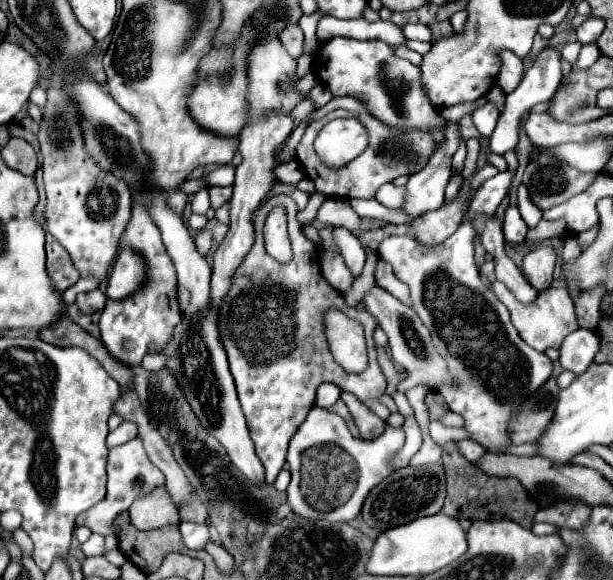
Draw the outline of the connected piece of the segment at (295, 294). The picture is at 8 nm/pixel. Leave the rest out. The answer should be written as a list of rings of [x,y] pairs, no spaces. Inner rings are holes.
[[[285,194],[271,196],[269,200],[265,200],[259,206],[259,210],[253,216],[255,244],[249,250],[249,254],[243,258],[243,262],[239,264],[239,270],[235,270],[235,274],[233,274],[231,288],[229,288],[227,296],[223,298],[223,302],[219,306],[219,322],[217,322],[219,324],[219,340],[221,340],[221,344],[227,352],[229,368],[231,368],[231,374],[233,374],[233,380],[235,380],[235,386],[237,386],[237,394],[239,394],[243,414],[247,418],[249,434],[251,434],[251,440],[255,444],[255,452],[257,452],[259,460],[265,466],[267,484],[273,484],[279,470],[283,468],[289,438],[293,436],[297,426],[307,418],[309,410],[315,404],[315,392],[323,382],[333,382],[343,392],[355,394],[361,402],[365,402],[383,420],[387,420],[387,416],[391,414],[389,408],[385,408],[377,400],[385,392],[385,386],[387,386],[385,376],[381,374],[381,368],[377,368],[377,352],[375,352],[375,342],[373,342],[373,332],[377,330],[379,322],[371,312],[347,306],[343,294],[339,294],[335,288],[331,288],[329,282],[321,276],[317,246],[311,240],[305,238],[303,226],[297,220],[297,214],[299,214],[299,210],[297,210],[295,200],[291,196],[285,196]],[[277,204],[283,204],[287,208],[287,214],[289,214],[289,238],[291,238],[291,246],[293,246],[293,260],[287,262],[287,264],[277,262],[263,248],[263,222],[265,222],[265,216],[267,216],[269,208],[273,208]],[[327,308],[337,308],[337,310],[345,312],[347,316],[351,316],[351,318],[355,318],[363,324],[365,338],[367,338],[367,352],[369,352],[369,366],[367,366],[365,372],[349,374],[343,368],[339,368],[335,364],[335,360],[331,358],[331,352],[327,348],[325,334],[323,334],[323,324],[321,324],[323,322],[323,312]]]

